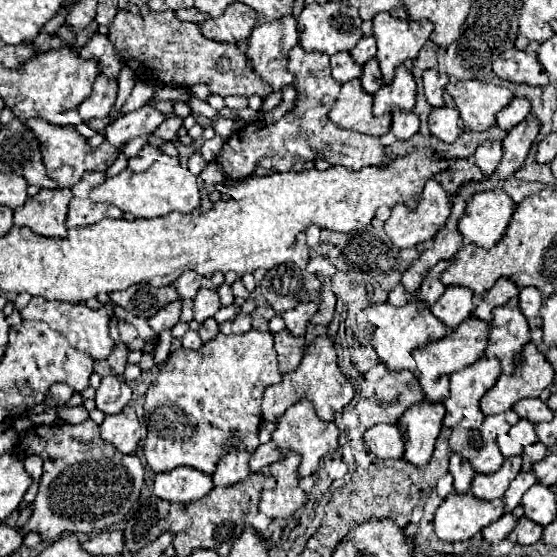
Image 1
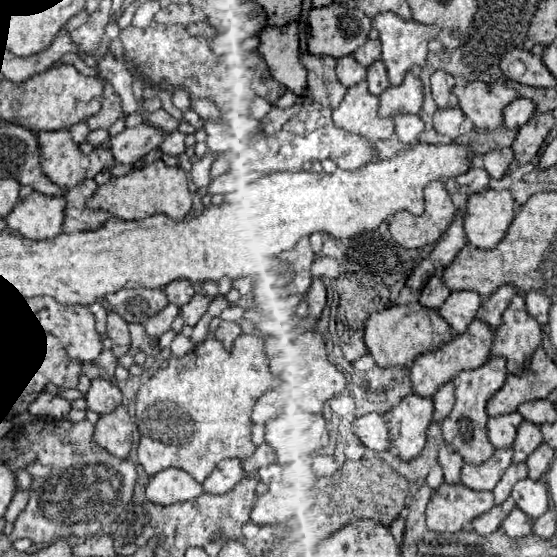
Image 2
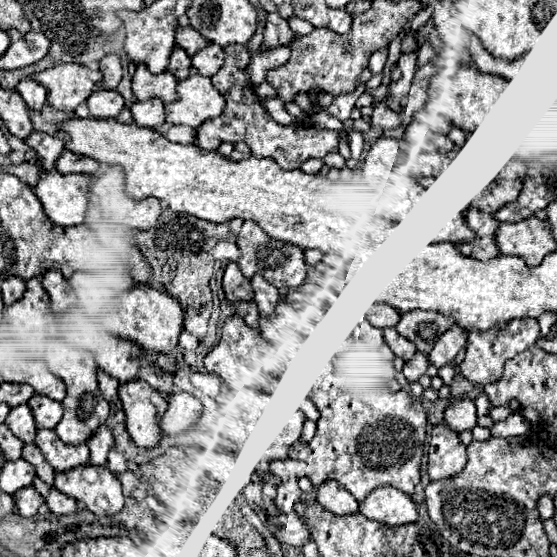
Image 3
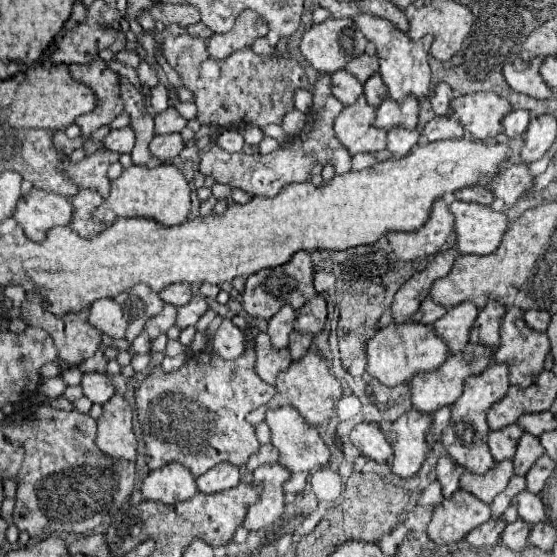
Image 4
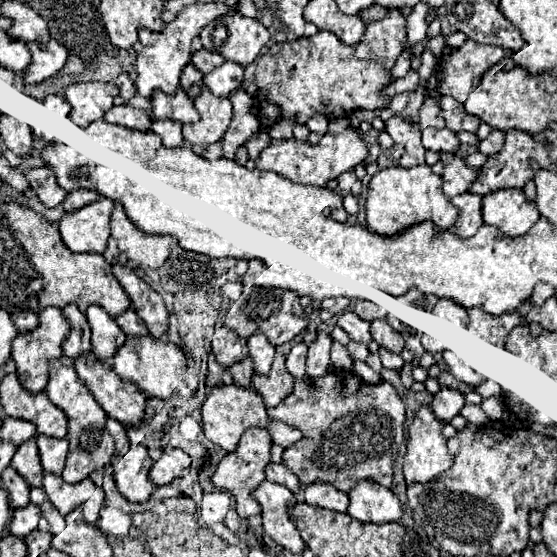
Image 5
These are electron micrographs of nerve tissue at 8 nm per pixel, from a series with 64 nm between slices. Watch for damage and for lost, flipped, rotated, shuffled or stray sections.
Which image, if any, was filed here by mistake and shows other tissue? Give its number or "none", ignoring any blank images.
none

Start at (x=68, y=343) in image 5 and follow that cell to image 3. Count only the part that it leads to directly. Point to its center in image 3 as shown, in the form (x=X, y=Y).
(x=62, y=295)

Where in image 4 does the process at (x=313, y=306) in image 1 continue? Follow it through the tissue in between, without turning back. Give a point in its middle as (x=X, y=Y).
(x=281, y=326)

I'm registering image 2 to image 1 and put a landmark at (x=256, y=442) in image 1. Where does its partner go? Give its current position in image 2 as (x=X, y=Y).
(x=249, y=443)

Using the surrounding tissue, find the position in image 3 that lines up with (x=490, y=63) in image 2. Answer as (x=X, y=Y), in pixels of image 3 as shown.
(x=60, y=43)

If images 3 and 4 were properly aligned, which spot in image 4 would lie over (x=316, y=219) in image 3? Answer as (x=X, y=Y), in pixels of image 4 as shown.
(x=236, y=245)

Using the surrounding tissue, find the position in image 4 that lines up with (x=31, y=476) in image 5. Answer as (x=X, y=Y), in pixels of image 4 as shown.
(x=523, y=467)

